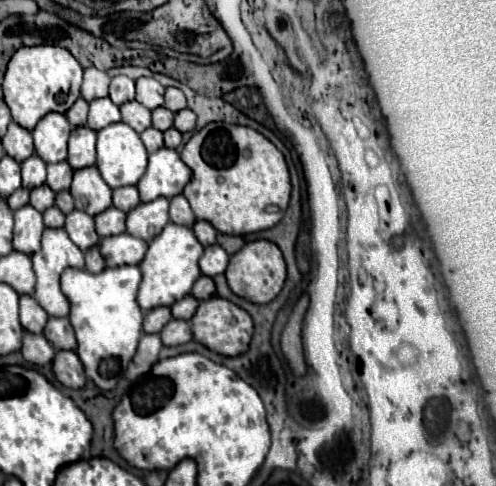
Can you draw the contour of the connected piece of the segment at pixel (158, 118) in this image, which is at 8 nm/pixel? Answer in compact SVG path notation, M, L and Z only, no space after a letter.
M158 107L152 111L152 127L160 129L160 131L166 131L174 125L174 113L166 107Z

